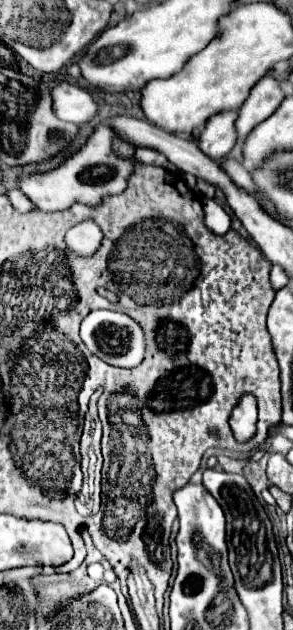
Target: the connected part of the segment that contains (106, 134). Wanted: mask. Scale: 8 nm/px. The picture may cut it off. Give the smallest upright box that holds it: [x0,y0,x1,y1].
[18,124,132,210]

